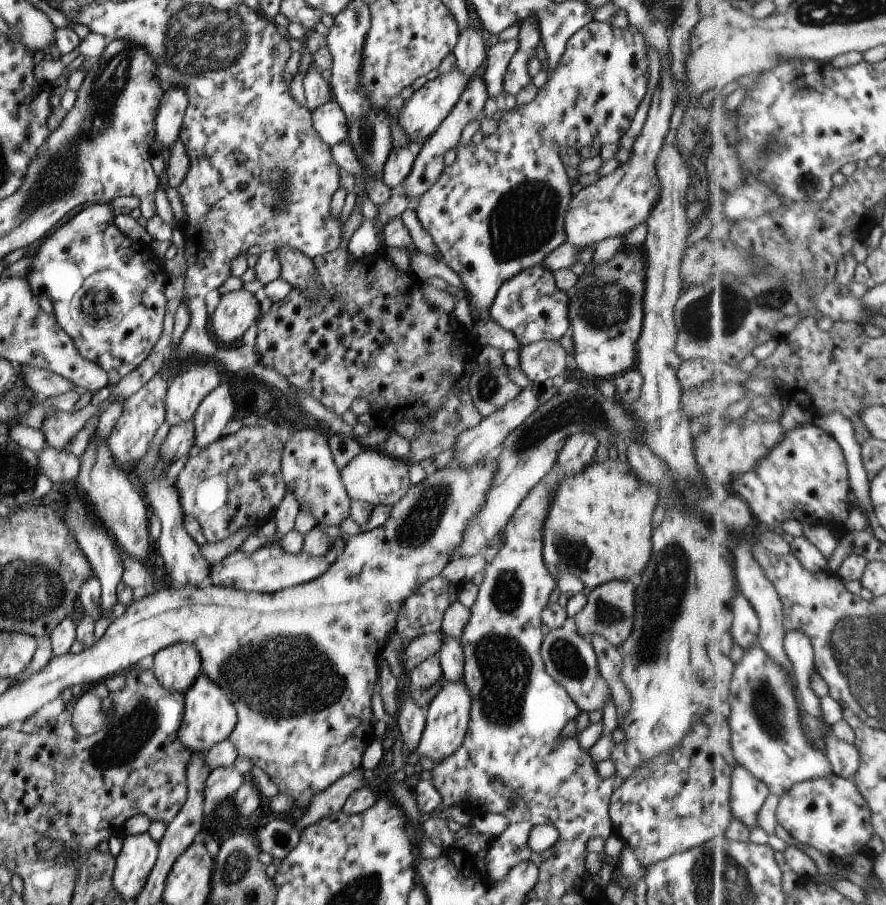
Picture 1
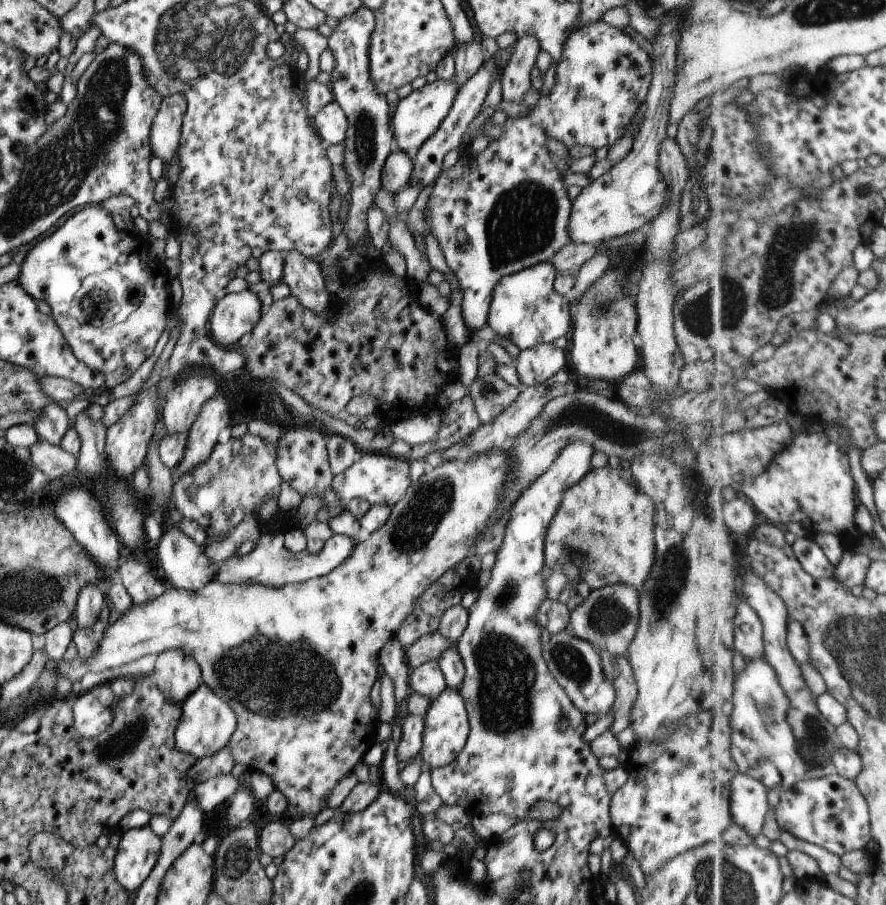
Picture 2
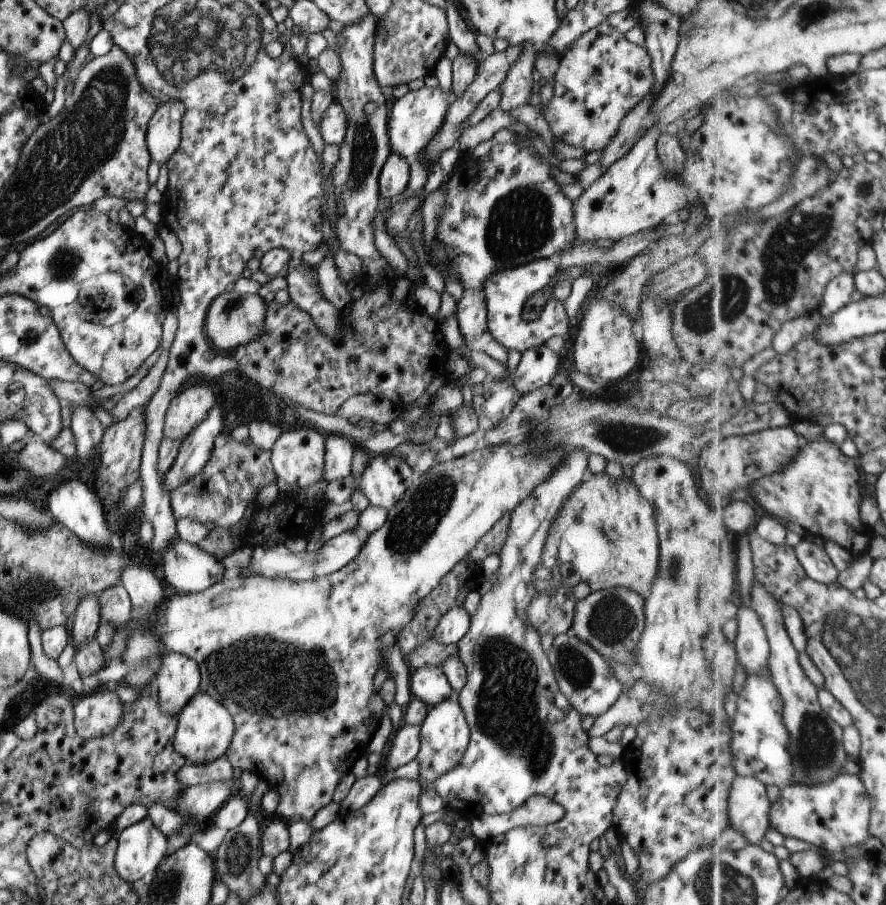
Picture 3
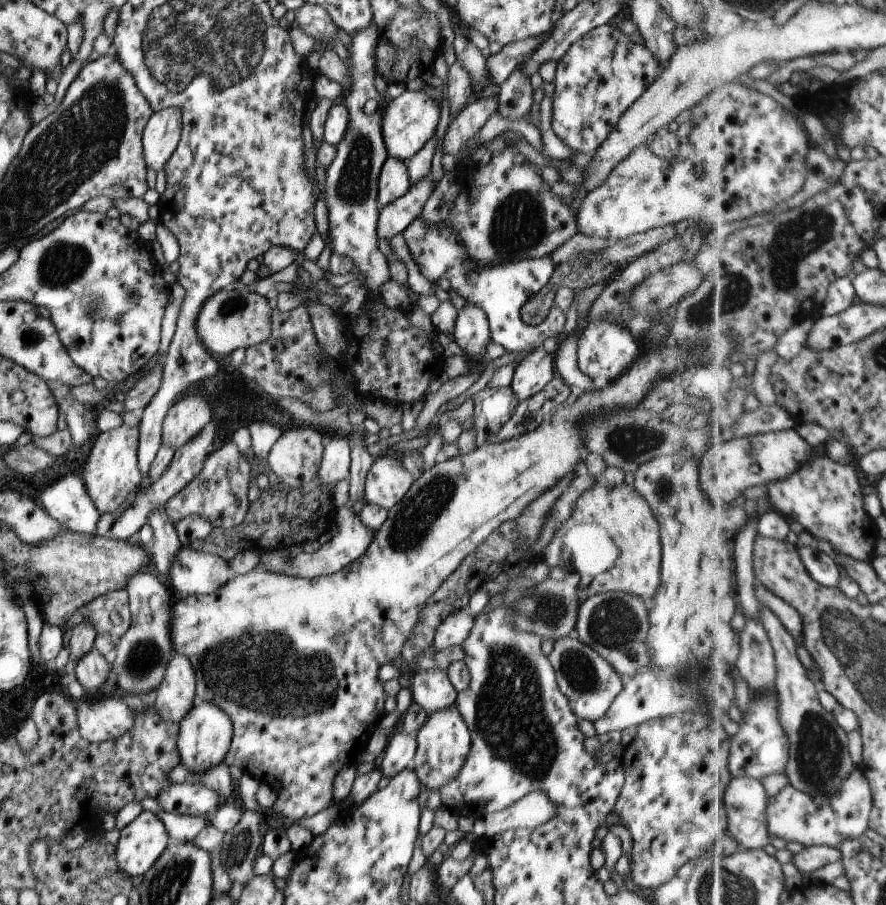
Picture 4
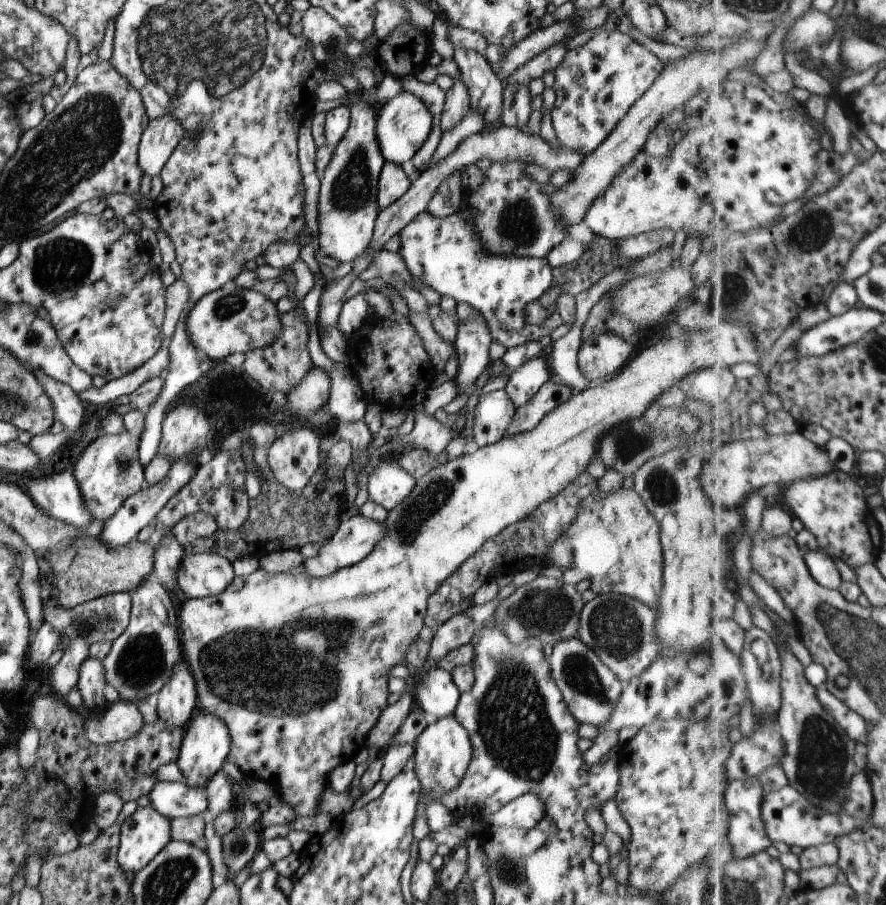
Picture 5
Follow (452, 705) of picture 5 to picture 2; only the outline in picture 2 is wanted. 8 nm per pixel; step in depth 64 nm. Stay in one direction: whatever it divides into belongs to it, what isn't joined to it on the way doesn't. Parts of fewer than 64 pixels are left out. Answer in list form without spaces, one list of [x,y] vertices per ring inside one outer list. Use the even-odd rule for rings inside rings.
[[[434,661],[425,662],[418,668],[411,669],[409,685],[414,693],[426,696],[431,701],[438,698],[447,687],[440,665]]]

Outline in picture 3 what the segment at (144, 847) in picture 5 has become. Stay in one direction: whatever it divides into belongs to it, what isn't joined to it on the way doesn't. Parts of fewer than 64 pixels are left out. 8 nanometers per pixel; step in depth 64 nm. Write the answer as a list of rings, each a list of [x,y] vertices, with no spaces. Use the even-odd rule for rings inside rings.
[[[146,816],[125,828],[117,839],[115,868],[129,884],[152,877],[167,854],[167,837]]]

